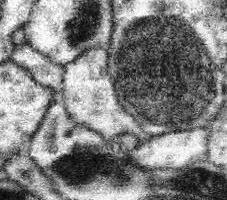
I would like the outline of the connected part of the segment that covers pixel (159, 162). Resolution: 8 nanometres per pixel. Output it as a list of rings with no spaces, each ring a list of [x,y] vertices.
[[[207,127],[148,137],[140,147],[127,152],[127,162],[140,172],[180,170],[196,160],[207,160],[206,139]]]

